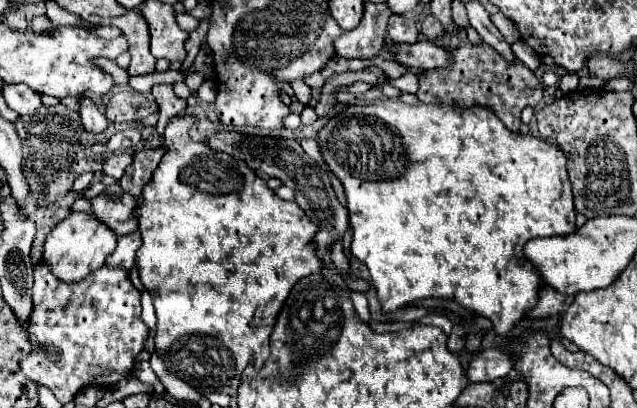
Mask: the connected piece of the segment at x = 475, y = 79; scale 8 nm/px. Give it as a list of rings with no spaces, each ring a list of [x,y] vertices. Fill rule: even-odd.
[[[462,39],[454,49],[448,49],[450,65],[438,69],[426,69],[418,75],[416,97],[420,103],[434,101],[454,101],[458,105],[486,105],[490,107],[510,131],[518,131],[522,121],[520,113],[526,105],[536,107],[542,101],[544,87],[522,61],[506,61],[496,49],[484,41],[474,45],[468,39]]]

